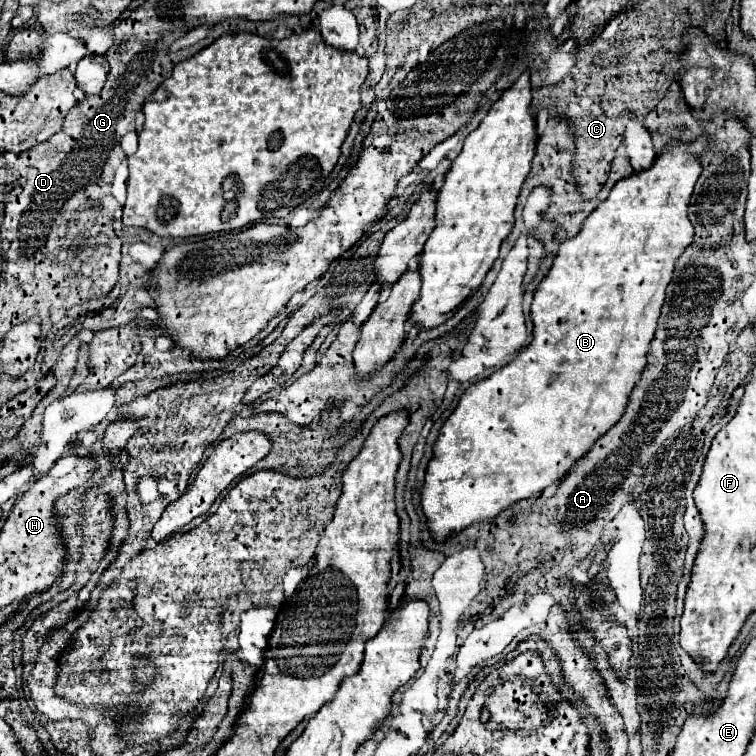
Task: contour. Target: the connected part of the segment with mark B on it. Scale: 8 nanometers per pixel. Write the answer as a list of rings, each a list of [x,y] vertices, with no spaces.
[[[701,138],[701,140],[693,142],[693,144],[671,142],[667,146],[667,150],[653,162],[653,166],[649,170],[637,172],[637,174],[617,182],[613,186],[609,198],[605,202],[601,202],[599,208],[593,210],[587,216],[587,220],[583,222],[579,234],[575,238],[571,238],[571,240],[561,242],[559,252],[557,252],[557,256],[553,260],[553,266],[549,268],[549,272],[539,282],[539,286],[537,286],[537,290],[533,294],[533,304],[531,304],[533,338],[531,338],[531,342],[507,366],[503,366],[501,370],[495,370],[489,378],[483,378],[483,380],[475,382],[473,386],[469,386],[465,390],[465,394],[461,396],[457,408],[451,412],[451,416],[447,418],[447,422],[439,430],[439,438],[437,438],[437,442],[433,446],[433,458],[427,464],[425,484],[421,488],[421,510],[423,510],[425,518],[427,518],[427,528],[429,528],[431,538],[435,542],[445,542],[453,534],[459,534],[461,530],[469,528],[475,522],[491,522],[493,518],[497,518],[503,510],[511,508],[513,504],[517,504],[521,500],[527,500],[527,498],[533,498],[533,496],[541,494],[547,486],[551,486],[553,482],[563,480],[575,468],[575,464],[581,458],[587,456],[591,446],[601,436],[605,436],[609,428],[613,428],[621,420],[621,416],[625,414],[627,402],[631,398],[631,392],[637,386],[637,382],[641,380],[641,374],[643,374],[643,370],[647,366],[649,342],[655,336],[655,326],[657,326],[659,310],[661,310],[661,306],[665,302],[667,284],[673,278],[675,260],[693,242],[693,226],[691,226],[691,222],[687,218],[687,206],[689,206],[689,198],[693,194],[693,186],[695,186],[695,182],[697,182],[697,178],[701,174],[699,154],[703,152],[705,146],[707,146],[707,138]]]

